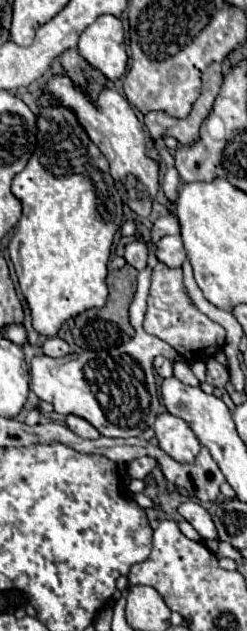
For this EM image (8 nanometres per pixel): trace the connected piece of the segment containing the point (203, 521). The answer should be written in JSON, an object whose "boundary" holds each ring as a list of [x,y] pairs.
{"boundary":[[[194,501],[182,503],[178,507],[178,513],[200,533],[202,539],[206,539],[206,541],[218,539],[218,531],[214,527],[214,521],[212,521],[210,513],[200,503],[194,503]]]}

